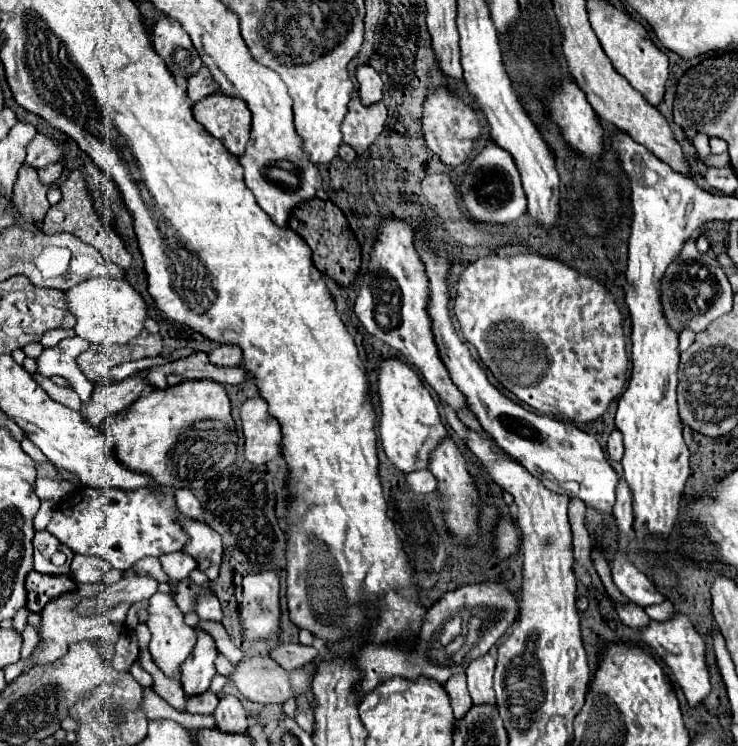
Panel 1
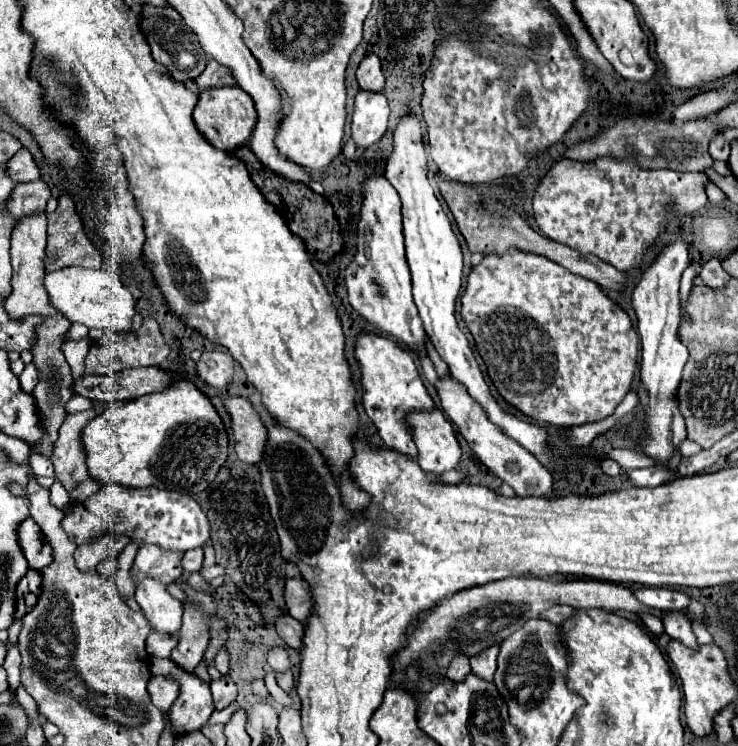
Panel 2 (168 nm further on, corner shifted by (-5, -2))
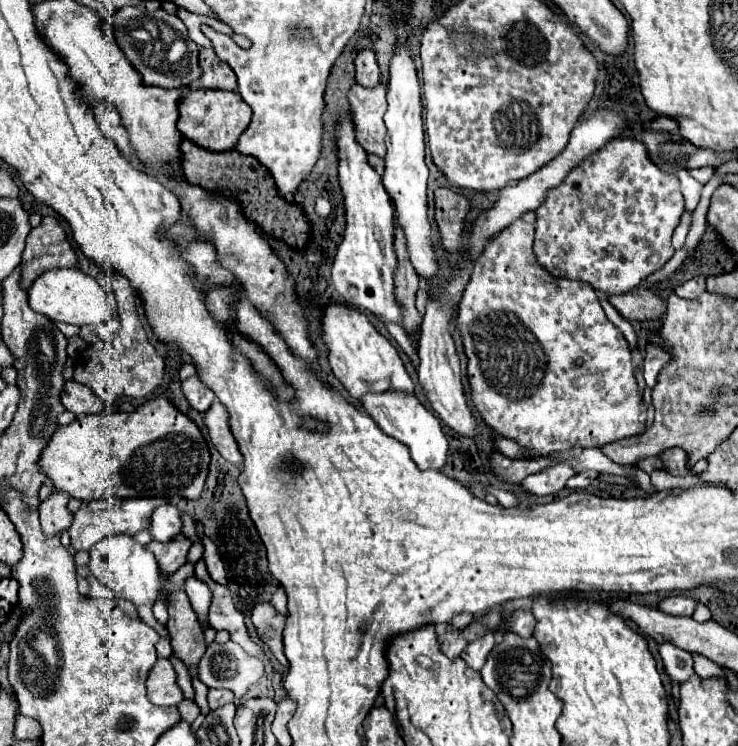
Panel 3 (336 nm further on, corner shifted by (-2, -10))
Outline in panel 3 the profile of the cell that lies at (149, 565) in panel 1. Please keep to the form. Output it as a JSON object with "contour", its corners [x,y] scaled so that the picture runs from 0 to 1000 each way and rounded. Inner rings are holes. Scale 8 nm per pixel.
{"contour":[[[259,936],[259,938],[248,938],[240,949],[243,949],[243,954],[245,954],[245,962],[251,962],[253,968],[256,968],[256,965],[264,965],[264,962],[270,960],[270,954],[272,954],[270,946],[267,946],[267,941],[264,941],[262,936]]]}

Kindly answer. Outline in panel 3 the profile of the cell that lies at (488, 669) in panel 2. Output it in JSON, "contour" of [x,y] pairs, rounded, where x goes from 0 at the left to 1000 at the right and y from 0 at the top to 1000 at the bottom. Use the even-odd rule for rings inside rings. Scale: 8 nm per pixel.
{"contour":[[[660,850],[657,855],[652,855],[652,858],[646,858],[646,861],[638,861],[638,863],[627,871],[625,882],[633,887],[636,895],[641,895],[644,901],[652,901],[652,895],[654,895],[657,887],[660,887],[660,879],[663,879],[668,863],[671,863],[668,850]]]}

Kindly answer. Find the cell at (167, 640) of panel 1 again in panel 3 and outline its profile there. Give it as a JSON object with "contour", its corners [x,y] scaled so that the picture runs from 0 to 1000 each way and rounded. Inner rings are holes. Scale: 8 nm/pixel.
{"contour":[[[153,716],[153,721],[142,721],[142,727],[134,727],[121,743],[123,743],[121,764],[126,772],[131,772],[137,777],[137,783],[150,788],[161,802],[180,807],[183,812],[207,815],[207,810],[213,807],[213,802],[218,796],[218,791],[215,791],[218,764],[215,764],[210,745],[202,743],[202,737],[196,737],[180,721]]]}

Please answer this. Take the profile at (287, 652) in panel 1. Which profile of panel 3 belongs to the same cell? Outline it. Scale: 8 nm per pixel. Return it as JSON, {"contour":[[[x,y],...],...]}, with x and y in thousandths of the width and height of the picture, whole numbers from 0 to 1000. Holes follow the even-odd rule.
{"contour":[[[283,863],[270,885],[270,909],[283,922],[308,922],[327,938],[335,922],[359,903],[354,885],[337,879],[324,863]]]}

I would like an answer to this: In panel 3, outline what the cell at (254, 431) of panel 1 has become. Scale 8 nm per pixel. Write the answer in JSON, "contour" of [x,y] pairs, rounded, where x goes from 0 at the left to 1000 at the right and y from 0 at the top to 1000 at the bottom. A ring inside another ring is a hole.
{"contour":[[[289,539],[289,544],[278,552],[278,568],[286,584],[286,592],[294,598],[297,609],[327,627],[329,609],[324,606],[324,595],[318,592],[318,584],[310,574],[310,555],[305,552],[305,544],[299,539]]]}

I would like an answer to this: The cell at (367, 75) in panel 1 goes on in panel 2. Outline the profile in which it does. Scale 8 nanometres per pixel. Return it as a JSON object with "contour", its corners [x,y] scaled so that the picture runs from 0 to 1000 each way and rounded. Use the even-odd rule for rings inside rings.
{"contour":[[[496,72],[493,80],[488,83],[485,94],[485,113],[491,121],[501,123],[518,123],[520,121],[520,99],[515,91],[515,78],[509,72]]]}

